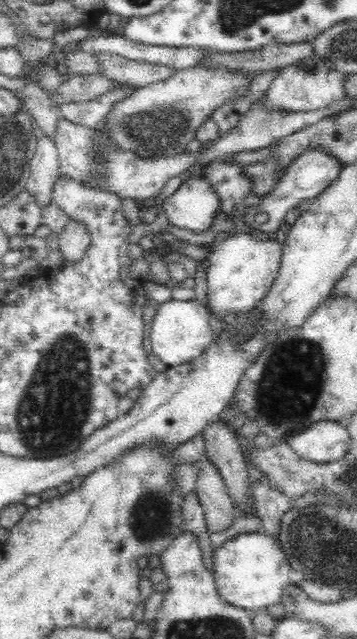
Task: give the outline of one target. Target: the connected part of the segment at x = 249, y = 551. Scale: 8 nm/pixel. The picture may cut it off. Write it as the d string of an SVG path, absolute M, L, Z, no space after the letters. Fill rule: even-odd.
M261 531L251 534L237 534L223 546L214 550L212 579L215 580L216 591L220 599L243 608L247 612L267 609L280 604L284 590L296 583L296 575L279 540Z

